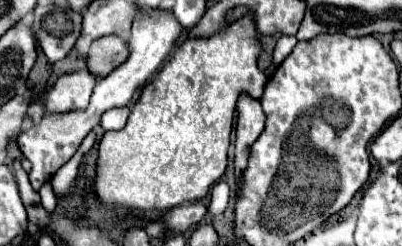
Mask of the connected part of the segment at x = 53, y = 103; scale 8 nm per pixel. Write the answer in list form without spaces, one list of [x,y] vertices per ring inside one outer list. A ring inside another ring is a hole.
[[[83,69],[57,79],[53,89],[47,93],[45,111],[49,113],[67,113],[75,109],[85,109],[89,97],[97,83],[97,75]]]

